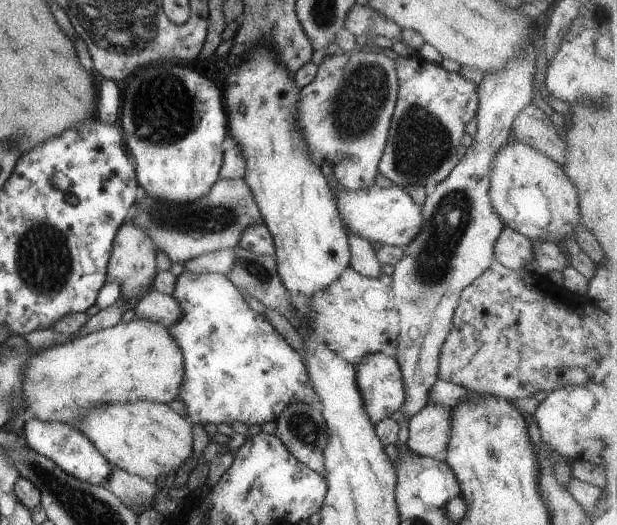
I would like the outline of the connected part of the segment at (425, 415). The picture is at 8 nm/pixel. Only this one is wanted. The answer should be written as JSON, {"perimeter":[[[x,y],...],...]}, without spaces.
{"perimeter":[[[429,401],[408,421],[407,447],[422,457],[443,458],[452,429],[452,408]]]}

